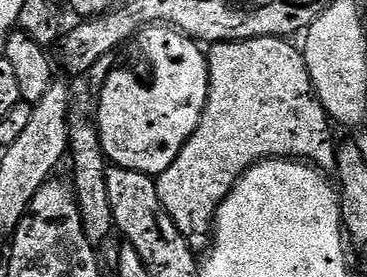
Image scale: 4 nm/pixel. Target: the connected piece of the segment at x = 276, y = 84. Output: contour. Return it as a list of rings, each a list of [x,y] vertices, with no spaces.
[[[283,37],[239,39],[236,43],[213,43],[206,52],[211,89],[201,121],[181,149],[177,161],[156,179],[161,205],[187,239],[198,241],[212,234],[215,214],[235,184],[256,163],[265,159],[298,159],[331,173],[337,167],[337,142],[331,136],[332,120],[315,92],[303,52]]]

